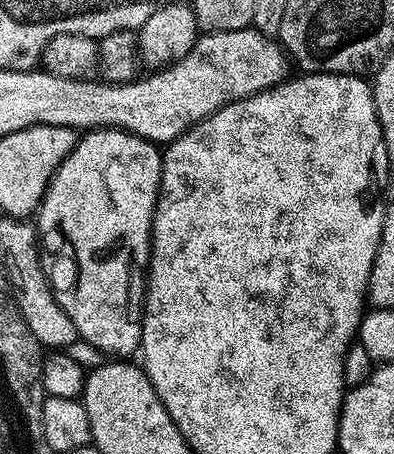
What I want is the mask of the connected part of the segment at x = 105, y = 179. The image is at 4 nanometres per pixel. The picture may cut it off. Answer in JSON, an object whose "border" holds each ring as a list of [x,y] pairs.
{"border":[[[96,128],[76,139],[75,149],[55,172],[37,212],[37,228],[42,243],[55,244],[59,252],[67,252],[71,248],[75,264],[79,267],[75,293],[65,304],[69,318],[73,318],[73,326],[77,326],[79,339],[97,346],[97,350],[111,358],[134,357],[131,355],[140,351],[143,342],[145,268],[139,265],[139,256],[147,258],[151,254],[151,223],[162,177],[163,157],[152,141],[118,128]]]}

